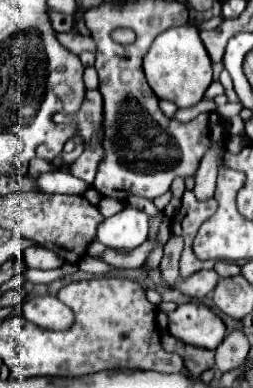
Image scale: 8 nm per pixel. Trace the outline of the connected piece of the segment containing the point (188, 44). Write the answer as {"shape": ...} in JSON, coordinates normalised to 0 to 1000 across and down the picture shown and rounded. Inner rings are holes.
{"shape":[[[715,64],[628,85],[565,147],[565,183],[628,255],[684,260],[700,276],[755,276],[794,260],[834,214],[834,152],[787,101],[779,70]]]}

